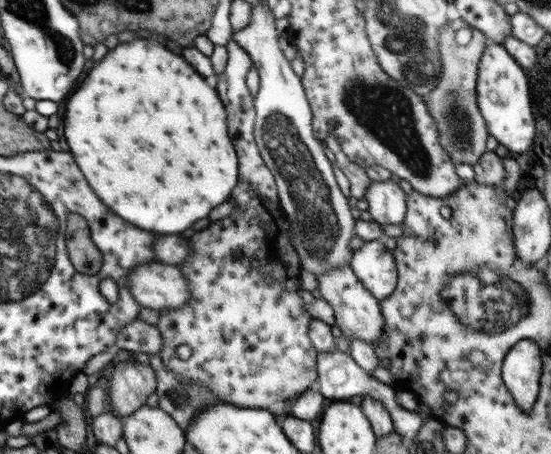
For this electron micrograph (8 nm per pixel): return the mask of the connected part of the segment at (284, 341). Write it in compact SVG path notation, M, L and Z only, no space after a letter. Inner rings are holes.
M231 39L226 44L228 50L228 61L225 70L214 76L214 87L217 88L217 92L221 92L221 100L225 100L224 108L227 110L229 116L229 128L233 128L233 144L237 144L237 152L241 152L241 184L237 184L237 190L239 192L233 192L233 200L229 200L235 208L232 210L229 218L225 217L225 220L221 220L219 224L223 226L209 226L203 234L205 234L205 240L195 240L191 238L191 252L190 255L182 262L177 264L177 267L183 271L183 275L191 281L192 287L192 298L191 302L181 308L181 310L163 310L160 311L159 321L156 327L162 336L162 349L160 350L160 357L165 368L168 368L174 374L185 381L185 383L191 383L191 385L201 385L201 387L207 387L210 391L222 400L227 400L230 404L237 404L237 407L243 408L254 408L254 409L267 409L271 411L278 422L282 422L285 417L288 416L288 400L294 400L298 396L301 396L306 390L309 390L311 386L317 384L317 352L315 347L312 345L309 336L309 325L312 321L311 315L305 309L305 303L299 292L302 291L301 277L300 277L300 257L294 250L294 246L289 243L289 231L290 222L286 217L286 213L282 210L281 203L278 199L278 190L272 173L269 168L265 165L263 157L261 156L260 150L254 140L254 123L255 123L255 108L254 108L254 97L249 93L249 88L245 83L247 78L247 72L251 68L252 60L251 57L237 44L237 41ZM181 344L187 344L191 348L191 356L187 360L182 360L177 355L177 348Z

